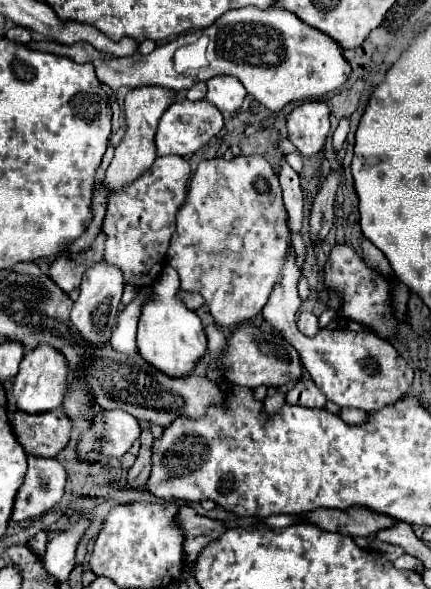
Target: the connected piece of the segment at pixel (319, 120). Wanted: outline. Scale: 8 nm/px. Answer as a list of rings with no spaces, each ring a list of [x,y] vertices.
[[[305,101],[287,117],[287,139],[303,157],[317,155],[329,137],[329,107],[323,101]]]

